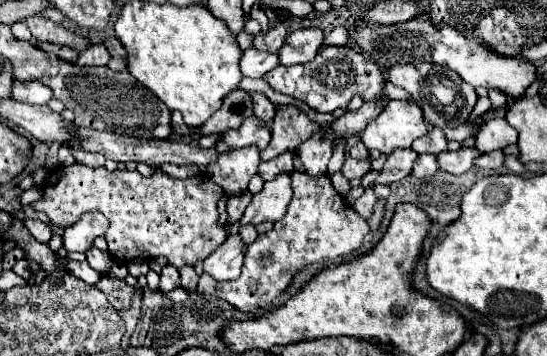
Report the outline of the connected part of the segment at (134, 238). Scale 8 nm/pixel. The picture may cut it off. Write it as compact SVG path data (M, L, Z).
M71 164L71 166L57 166L51 176L47 178L43 186L43 198L35 204L31 204L35 210L47 214L51 218L51 224L65 228L67 222L73 224L79 214L99 210L103 212L111 226L105 234L105 240L109 244L109 254L115 256L119 262L131 262L131 260L149 260L157 256L165 256L169 264L181 268L185 264L195 264L197 260L205 260L225 238L227 232L219 224L219 212L217 202L223 194L223 188L217 186L207 176L195 176L195 178L171 178L165 172L155 172L153 176L145 178L137 170L117 170L109 172L103 166L101 168L87 168L85 164Z

